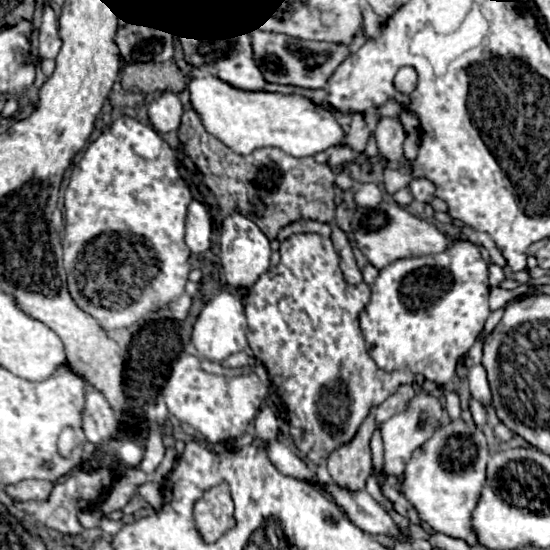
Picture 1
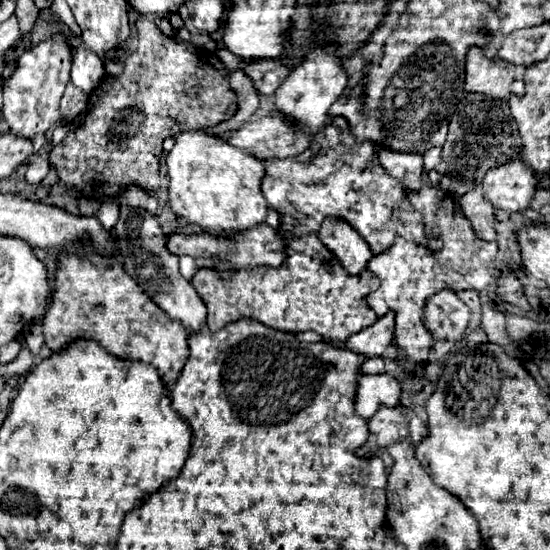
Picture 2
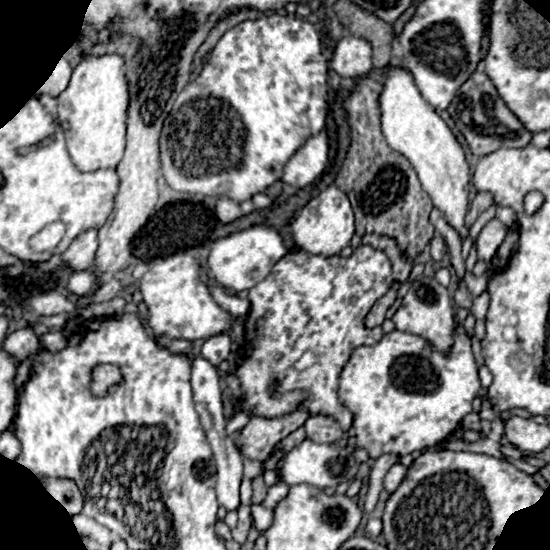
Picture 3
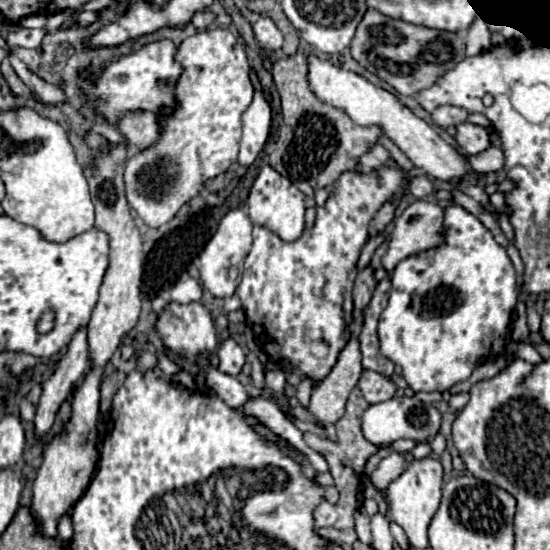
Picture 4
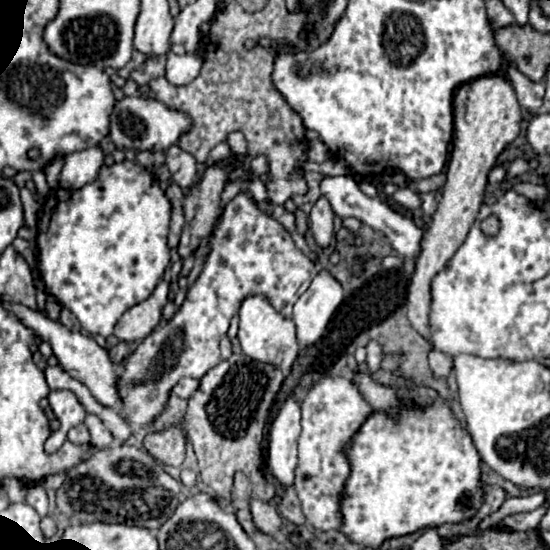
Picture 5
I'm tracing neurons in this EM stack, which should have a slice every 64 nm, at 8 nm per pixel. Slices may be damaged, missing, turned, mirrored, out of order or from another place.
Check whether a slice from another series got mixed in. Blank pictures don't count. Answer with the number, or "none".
2

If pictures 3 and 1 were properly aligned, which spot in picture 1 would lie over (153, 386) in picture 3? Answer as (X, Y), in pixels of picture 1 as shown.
(245, 490)

